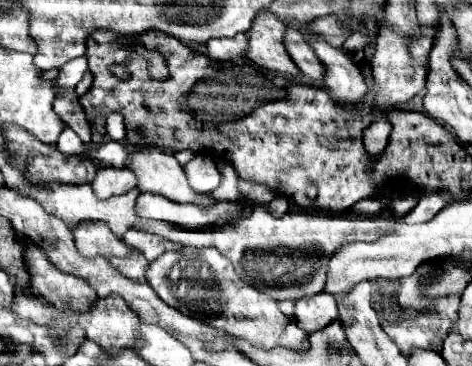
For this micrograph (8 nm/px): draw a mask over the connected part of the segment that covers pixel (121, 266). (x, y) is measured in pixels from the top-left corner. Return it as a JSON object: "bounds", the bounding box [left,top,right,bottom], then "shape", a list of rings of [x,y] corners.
{"bounds":[112,251,148,283],"shape":[[[132,251],[128,257],[122,259],[112,259],[112,263],[118,267],[118,271],[130,279],[136,279],[140,283],[144,283],[144,271],[148,267],[148,261],[144,259],[144,255],[140,255],[140,251]]]}

